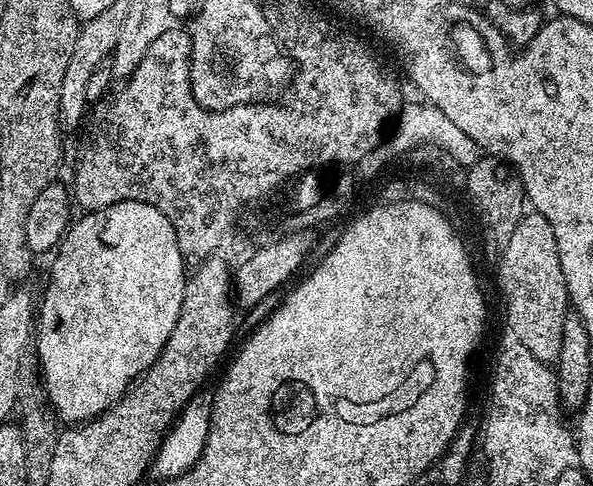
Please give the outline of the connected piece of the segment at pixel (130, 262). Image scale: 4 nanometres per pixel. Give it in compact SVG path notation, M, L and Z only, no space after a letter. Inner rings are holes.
M141 201L114 203L77 216L52 259L52 274L44 298L38 301L34 356L40 363L40 380L57 418L64 423L83 423L118 404L166 347L166 339L170 339L170 331L174 331L182 311L186 266L170 219L158 207Z

